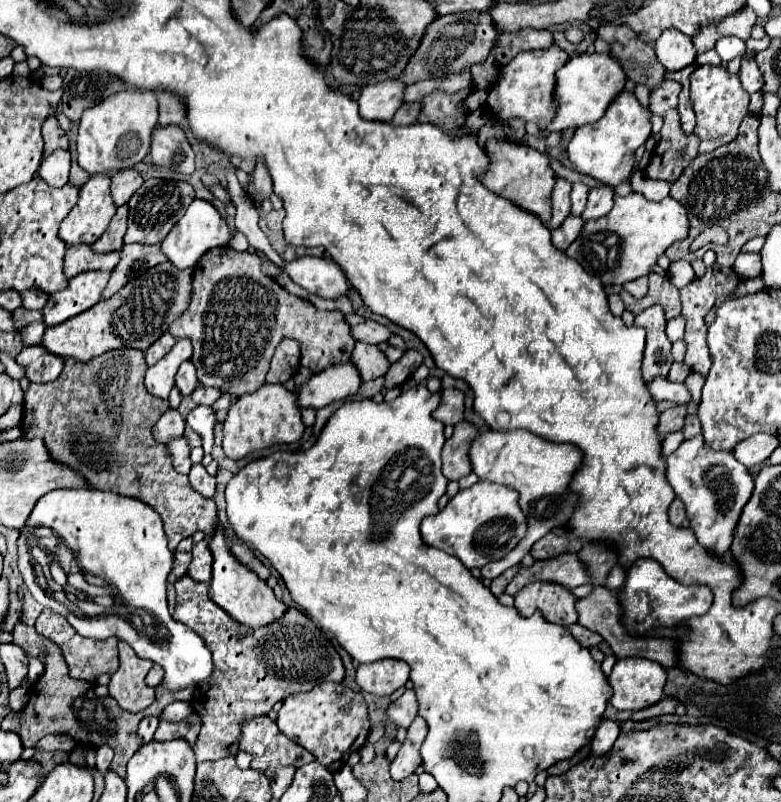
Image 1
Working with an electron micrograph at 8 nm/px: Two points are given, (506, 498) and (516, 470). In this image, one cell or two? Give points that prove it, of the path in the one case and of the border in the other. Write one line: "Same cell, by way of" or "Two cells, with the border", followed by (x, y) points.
Two cells, with the border (480, 481), (506, 485), (506, 487), (511, 487), (519, 493), (519, 504), (524, 515), (527, 517), (528, 528), (525, 539), (513, 551), (508, 553)

